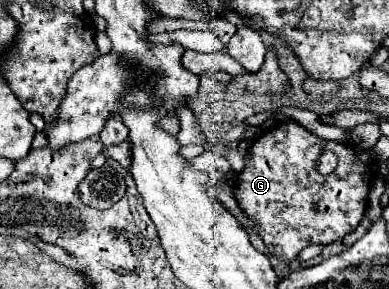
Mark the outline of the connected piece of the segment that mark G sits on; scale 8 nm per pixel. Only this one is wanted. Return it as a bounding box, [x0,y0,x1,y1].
[236,120,370,260]

